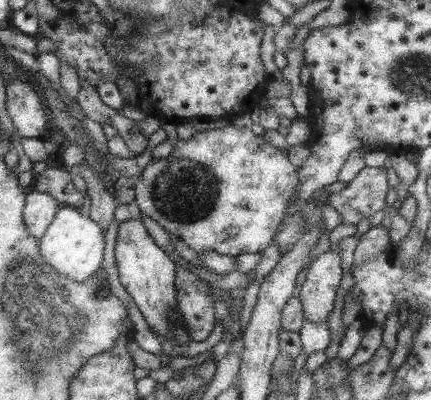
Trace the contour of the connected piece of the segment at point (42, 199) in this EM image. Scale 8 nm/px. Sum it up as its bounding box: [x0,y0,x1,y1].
[25,191,64,240]

